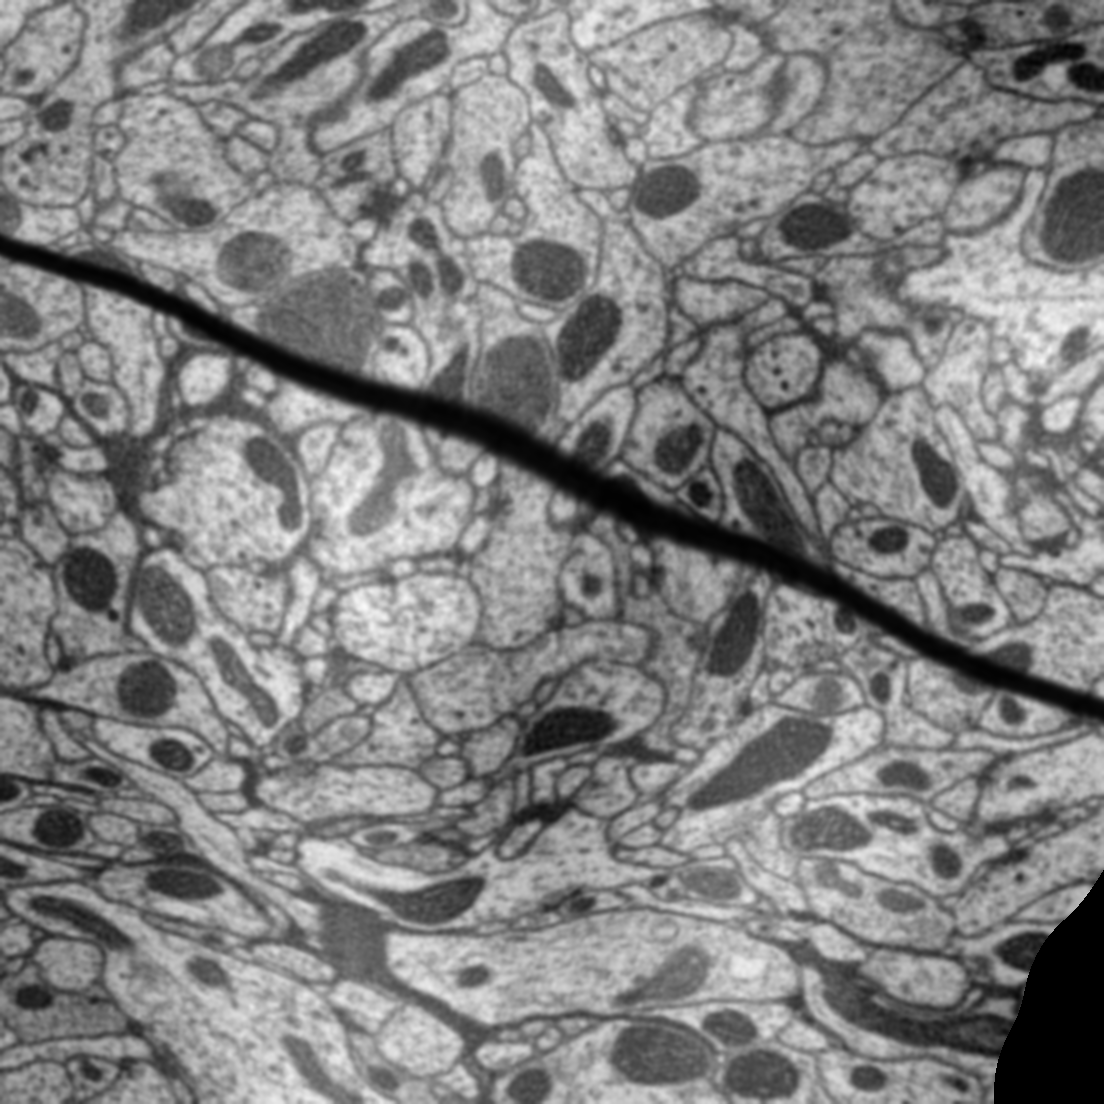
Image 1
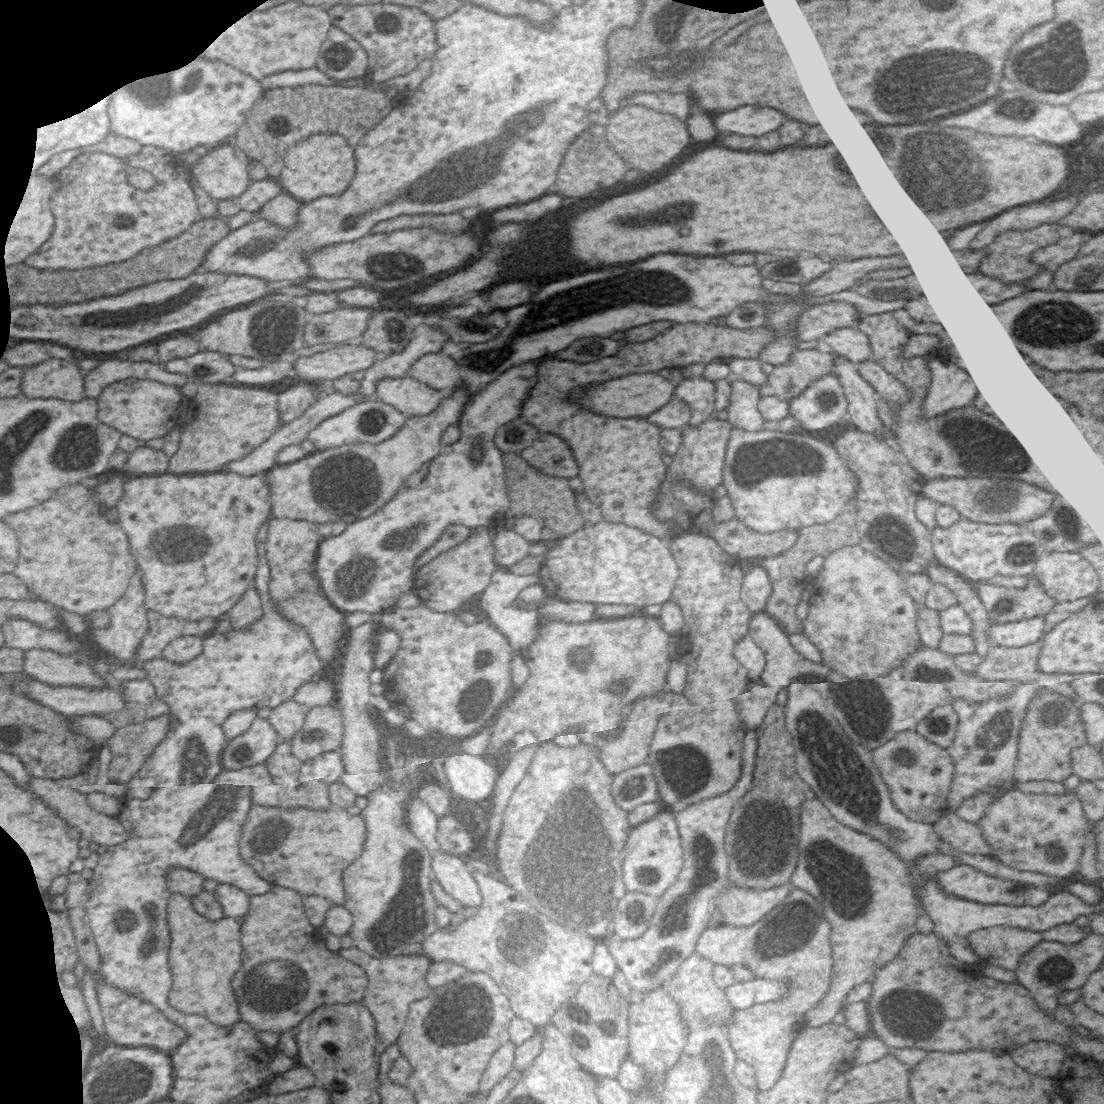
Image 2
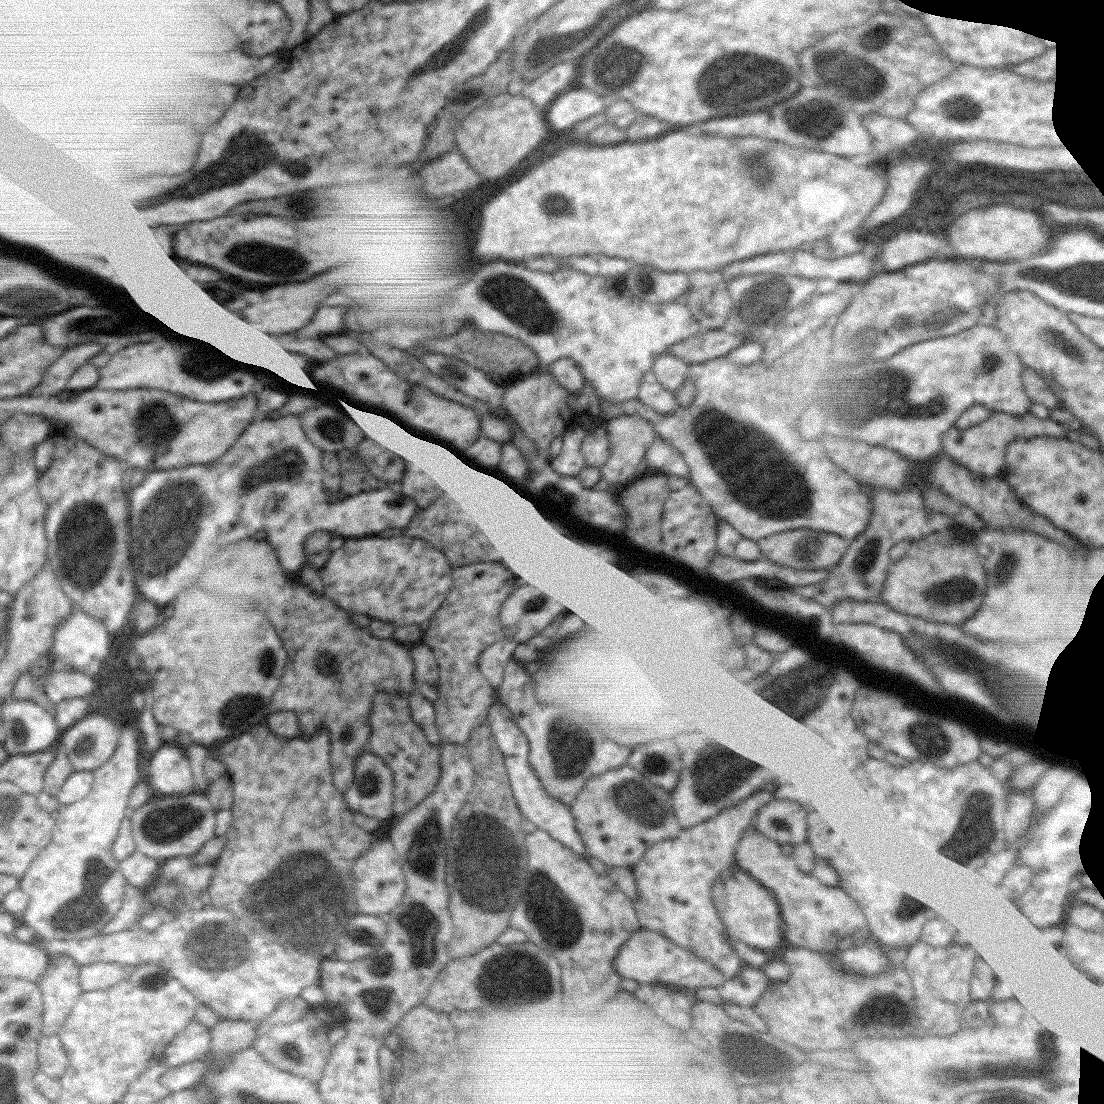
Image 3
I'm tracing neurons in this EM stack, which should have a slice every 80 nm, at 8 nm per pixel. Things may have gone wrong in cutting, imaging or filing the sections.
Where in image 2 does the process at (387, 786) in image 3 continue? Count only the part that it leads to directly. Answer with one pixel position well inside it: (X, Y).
(630, 789)

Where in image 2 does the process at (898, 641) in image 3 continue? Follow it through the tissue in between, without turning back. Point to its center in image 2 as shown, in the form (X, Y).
(1069, 577)

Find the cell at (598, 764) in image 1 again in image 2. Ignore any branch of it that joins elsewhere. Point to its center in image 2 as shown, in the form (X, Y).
(788, 380)

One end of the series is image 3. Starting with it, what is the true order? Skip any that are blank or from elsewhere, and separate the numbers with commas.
3, 1, 2

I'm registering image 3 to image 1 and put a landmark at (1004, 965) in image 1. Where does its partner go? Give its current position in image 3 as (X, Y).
(1082, 264)

